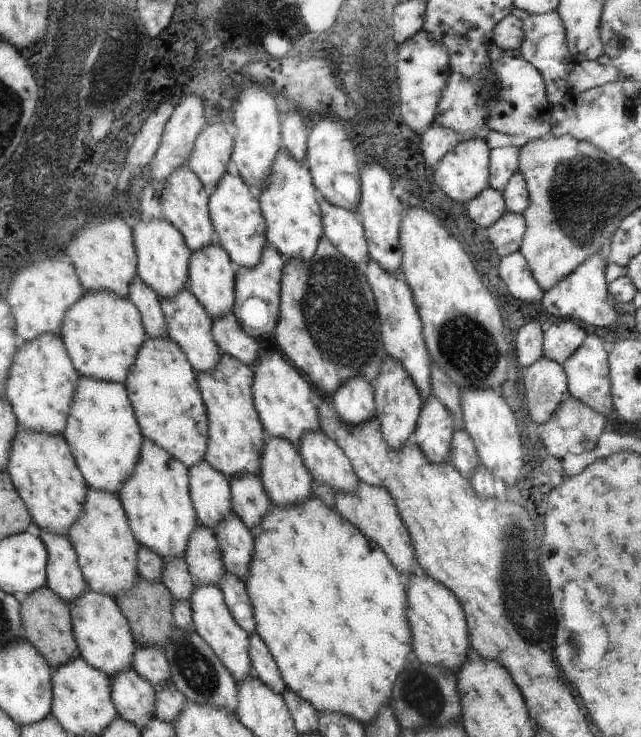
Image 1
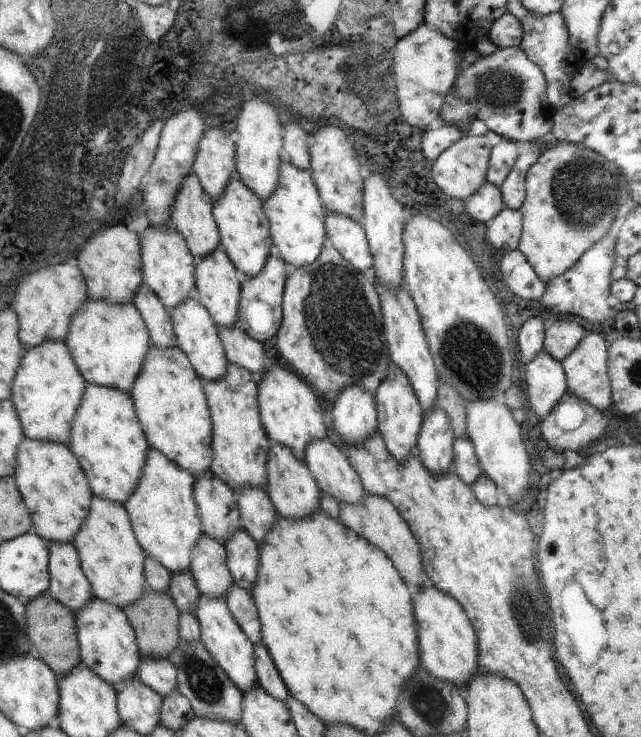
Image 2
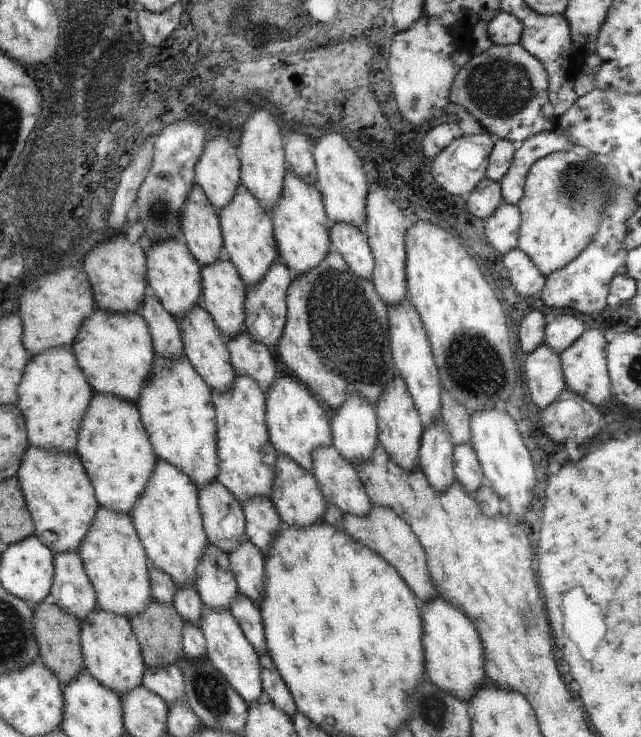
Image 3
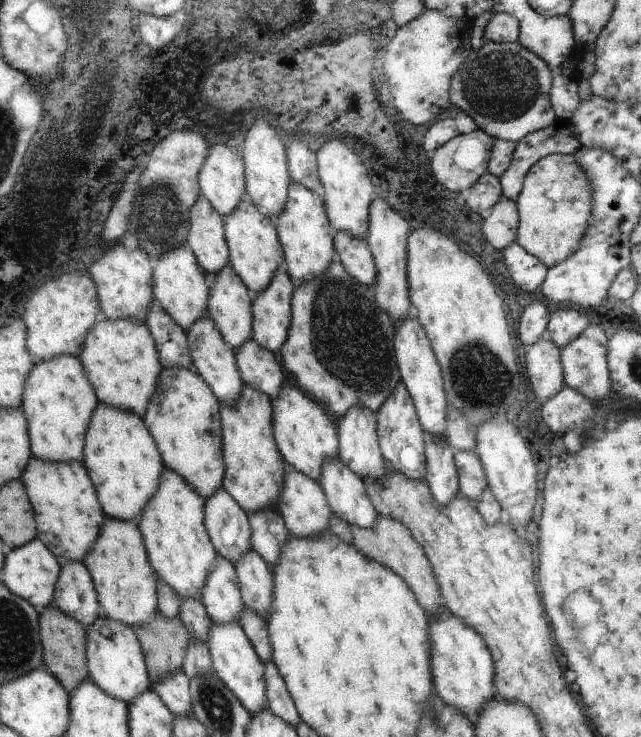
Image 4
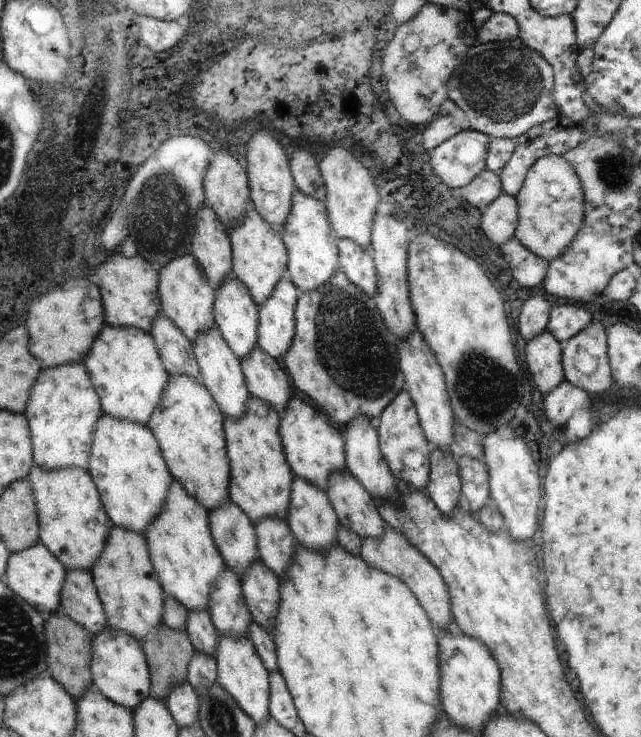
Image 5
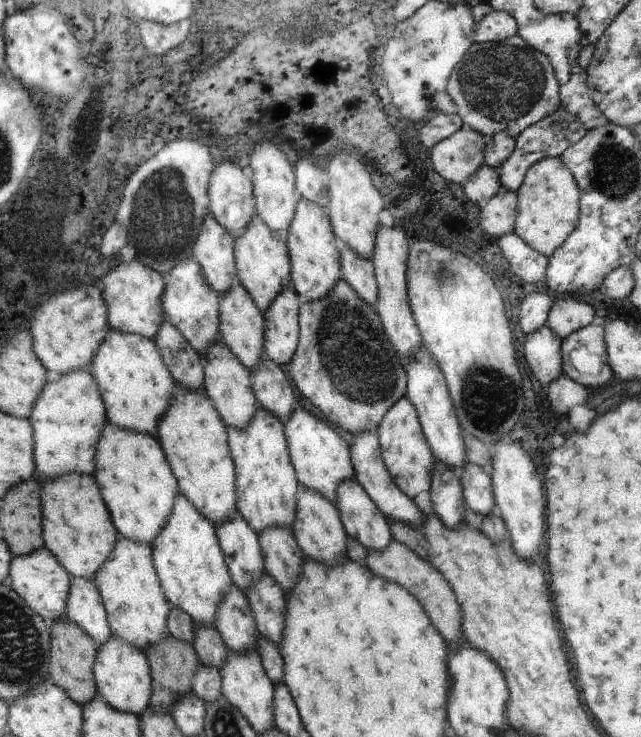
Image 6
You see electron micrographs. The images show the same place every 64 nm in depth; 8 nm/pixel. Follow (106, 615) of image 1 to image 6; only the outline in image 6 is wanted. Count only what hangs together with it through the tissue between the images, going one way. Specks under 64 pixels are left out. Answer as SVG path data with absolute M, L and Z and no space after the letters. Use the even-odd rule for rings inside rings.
M110 636L110 640L97 646L96 662L94 662L94 678L97 686L97 698L104 700L118 712L130 712L140 716L149 706L152 679L147 654L118 636Z

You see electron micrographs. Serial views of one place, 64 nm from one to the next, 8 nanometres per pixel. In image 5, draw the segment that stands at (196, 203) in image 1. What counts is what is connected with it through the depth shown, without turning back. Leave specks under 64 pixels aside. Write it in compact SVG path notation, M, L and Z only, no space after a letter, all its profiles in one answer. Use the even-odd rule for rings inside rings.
M202 206L196 214L196 228L189 251L204 270L210 283L216 288L232 277L232 247L228 240L228 228L208 206Z

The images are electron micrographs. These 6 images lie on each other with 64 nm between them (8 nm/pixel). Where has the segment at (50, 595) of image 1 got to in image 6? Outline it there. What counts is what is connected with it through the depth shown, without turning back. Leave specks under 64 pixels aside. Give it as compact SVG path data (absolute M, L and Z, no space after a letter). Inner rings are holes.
M64 616L58 621L49 623L50 629L50 681L59 686L76 704L81 707L97 698L97 686L94 678L94 662L96 662L97 644L74 621Z

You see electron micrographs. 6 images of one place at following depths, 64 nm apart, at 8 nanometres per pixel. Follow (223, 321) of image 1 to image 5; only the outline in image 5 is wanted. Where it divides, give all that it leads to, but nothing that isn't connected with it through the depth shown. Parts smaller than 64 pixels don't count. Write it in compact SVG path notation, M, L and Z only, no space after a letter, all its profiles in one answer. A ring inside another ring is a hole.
M258 344L248 358L239 361L249 394L268 402L279 412L284 410L286 402L290 400L291 384L281 361L266 354Z

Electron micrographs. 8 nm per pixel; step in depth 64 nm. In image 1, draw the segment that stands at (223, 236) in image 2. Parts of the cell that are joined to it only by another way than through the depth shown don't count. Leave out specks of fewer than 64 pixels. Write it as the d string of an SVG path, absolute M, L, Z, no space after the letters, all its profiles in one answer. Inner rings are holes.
M229 170L216 187L206 187L205 192L209 195L209 214L218 245L236 267L254 269L268 244L266 222L258 202L260 192L246 185L233 170Z

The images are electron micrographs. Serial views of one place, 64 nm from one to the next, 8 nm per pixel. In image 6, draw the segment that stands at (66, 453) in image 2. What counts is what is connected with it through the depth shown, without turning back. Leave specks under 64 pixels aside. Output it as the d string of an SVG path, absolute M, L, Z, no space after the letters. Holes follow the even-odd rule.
M78 472L60 476L50 482L39 482L42 488L42 540L44 546L71 576L94 579L96 570L102 568L108 554L114 550L118 531L108 514L108 509L100 496L100 490L93 476L82 476Z

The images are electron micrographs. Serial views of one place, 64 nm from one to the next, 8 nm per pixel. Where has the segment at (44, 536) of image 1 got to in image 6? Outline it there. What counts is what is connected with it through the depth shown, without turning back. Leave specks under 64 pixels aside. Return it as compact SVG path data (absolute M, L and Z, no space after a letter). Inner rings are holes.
M70 575L70 592L64 616L74 621L99 646L113 636L102 597L92 579Z

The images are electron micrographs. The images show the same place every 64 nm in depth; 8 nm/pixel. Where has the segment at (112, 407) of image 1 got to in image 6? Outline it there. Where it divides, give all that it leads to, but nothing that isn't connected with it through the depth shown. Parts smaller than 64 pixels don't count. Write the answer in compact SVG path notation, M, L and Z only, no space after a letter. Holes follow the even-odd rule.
M106 422L96 446L94 460L96 460L96 472L93 477L116 530L124 538L128 538L132 542L142 542L150 547L152 540L162 532L179 492L176 477L172 474L172 469L164 456L159 440L150 434L124 430L124 428L118 428L118 426Z

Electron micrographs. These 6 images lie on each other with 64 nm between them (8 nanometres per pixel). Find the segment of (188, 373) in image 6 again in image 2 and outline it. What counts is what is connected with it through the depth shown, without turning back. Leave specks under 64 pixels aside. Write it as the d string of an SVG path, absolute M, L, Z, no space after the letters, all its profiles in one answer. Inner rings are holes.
M145 283L140 286L132 304L145 321L152 346L166 349L178 347L169 313Z

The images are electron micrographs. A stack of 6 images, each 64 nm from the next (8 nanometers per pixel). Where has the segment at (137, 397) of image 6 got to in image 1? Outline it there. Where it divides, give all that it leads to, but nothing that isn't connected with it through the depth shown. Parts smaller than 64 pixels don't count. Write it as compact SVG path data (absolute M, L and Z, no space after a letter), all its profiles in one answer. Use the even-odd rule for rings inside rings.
M98 290L85 292L85 296L66 312L59 338L82 377L125 386L148 337L140 312L132 302Z

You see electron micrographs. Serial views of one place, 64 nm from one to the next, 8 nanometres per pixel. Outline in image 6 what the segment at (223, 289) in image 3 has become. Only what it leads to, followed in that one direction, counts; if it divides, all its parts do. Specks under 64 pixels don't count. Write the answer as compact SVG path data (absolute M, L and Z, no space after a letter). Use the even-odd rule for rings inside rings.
M241 284L230 288L226 294L221 295L218 320L220 320L221 340L248 370L254 370L263 352L262 344L264 344L264 324L266 322L264 322L262 311L254 304L252 297Z

